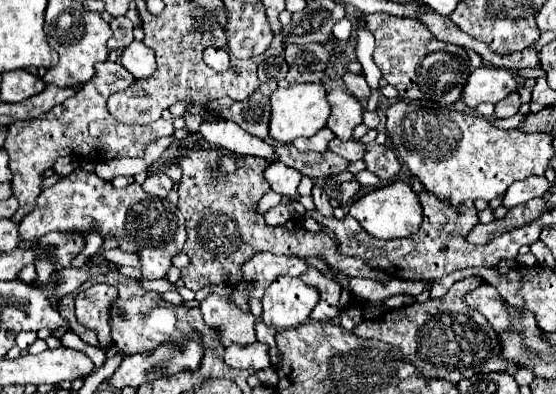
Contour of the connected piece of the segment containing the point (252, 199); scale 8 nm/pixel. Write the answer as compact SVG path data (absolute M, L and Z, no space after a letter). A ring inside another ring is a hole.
M204 149L192 151L180 159L182 165L182 183L178 189L180 201L178 209L186 219L188 239L184 243L184 253L190 257L190 265L182 269L182 281L188 289L200 291L208 285L234 285L240 279L240 261L252 257L258 251L272 251L276 255L294 255L294 257L322 257L334 269L348 273L352 277L376 279L386 283L388 277L384 273L376 273L374 269L364 267L364 261L356 261L354 257L340 257L336 253L336 241L324 233L310 233L302 227L300 221L292 221L284 227L270 227L264 217L252 213L258 199L270 189L264 171L270 161L242 155L224 149ZM222 157L236 159L234 173L220 173L218 161Z

